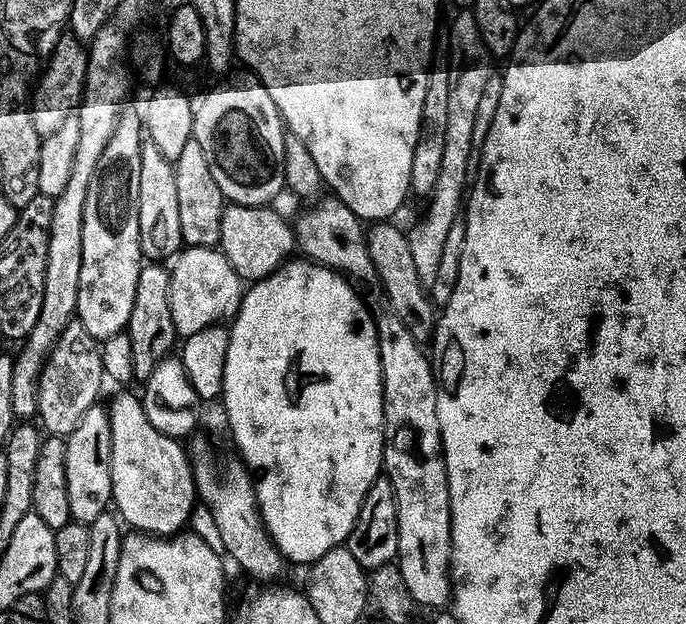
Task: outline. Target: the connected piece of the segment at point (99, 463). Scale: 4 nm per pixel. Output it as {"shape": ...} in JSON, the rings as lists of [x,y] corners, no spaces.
{"shape":[[[93,405],[79,420],[78,426],[65,437],[64,469],[67,480],[67,501],[72,520],[91,525],[100,514],[107,511],[112,499],[111,478],[111,424],[107,407]]]}

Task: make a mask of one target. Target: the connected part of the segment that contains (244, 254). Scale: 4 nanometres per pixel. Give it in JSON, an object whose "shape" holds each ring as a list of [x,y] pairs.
{"shape":[[[229,203],[221,211],[218,221],[220,234],[218,248],[230,262],[232,269],[240,275],[241,281],[263,280],[285,263],[297,247],[293,225],[289,221],[287,224],[274,209],[272,206],[255,208],[245,204]]]}

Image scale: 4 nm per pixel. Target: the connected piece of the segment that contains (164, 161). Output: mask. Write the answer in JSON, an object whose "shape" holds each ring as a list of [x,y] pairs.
{"shape":[[[149,140],[145,141],[140,149],[139,238],[141,255],[154,262],[173,259],[184,244],[178,219],[178,184],[175,165]]]}

